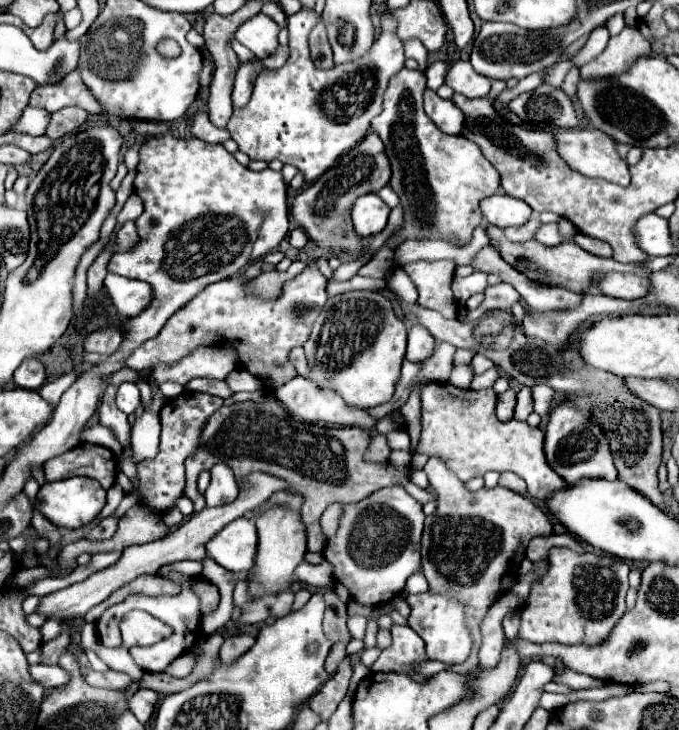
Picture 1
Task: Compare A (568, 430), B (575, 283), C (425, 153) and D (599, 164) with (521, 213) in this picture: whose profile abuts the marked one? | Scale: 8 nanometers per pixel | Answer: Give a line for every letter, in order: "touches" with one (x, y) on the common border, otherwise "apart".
A: apart
B: touches (495, 226)
C: touches (481, 201)
D: apart

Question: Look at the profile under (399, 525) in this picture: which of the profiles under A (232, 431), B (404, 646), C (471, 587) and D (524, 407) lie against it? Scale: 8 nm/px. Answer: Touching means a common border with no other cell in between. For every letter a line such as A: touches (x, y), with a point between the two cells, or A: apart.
A: touches (385, 487)
B: apart
C: touches (420, 545)
D: apart

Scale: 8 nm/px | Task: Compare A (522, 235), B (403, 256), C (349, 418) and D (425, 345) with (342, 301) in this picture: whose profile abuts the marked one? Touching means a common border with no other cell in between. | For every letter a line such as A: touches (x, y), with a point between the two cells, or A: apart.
A: apart
B: apart
C: touches (335, 392)
D: touches (406, 342)

